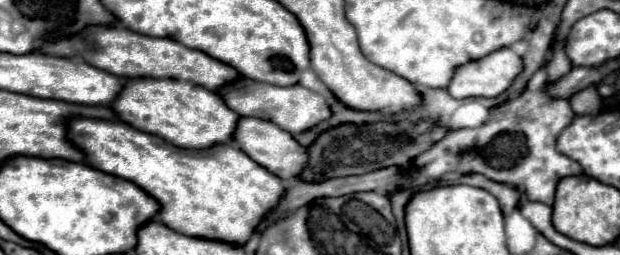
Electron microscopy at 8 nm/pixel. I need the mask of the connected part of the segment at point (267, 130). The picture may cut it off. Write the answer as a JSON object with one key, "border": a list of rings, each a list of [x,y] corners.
{"border":[[[241,117],[239,125],[237,125],[235,141],[241,151],[245,151],[249,157],[253,157],[253,161],[257,161],[259,165],[263,165],[265,169],[269,169],[271,173],[275,173],[281,179],[299,177],[303,173],[305,165],[309,163],[307,149],[303,145],[299,145],[291,133],[277,129],[277,125],[273,125],[271,121],[257,121],[255,117]]]}

